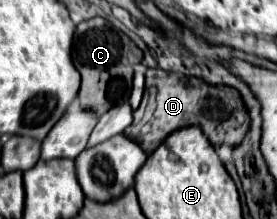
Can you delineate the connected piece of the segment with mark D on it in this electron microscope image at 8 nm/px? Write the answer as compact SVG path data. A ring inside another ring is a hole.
M158 67L148 69L144 99L134 111L134 123L124 131L124 135L136 141L146 155L152 155L152 151L156 151L170 133L192 125L198 125L214 147L220 147L224 143L236 147L250 129L250 117L240 93L232 87L212 87L202 79L180 77L178 73L168 73Z

